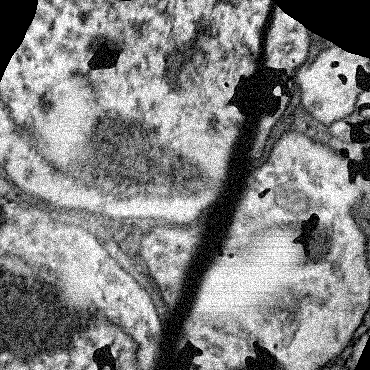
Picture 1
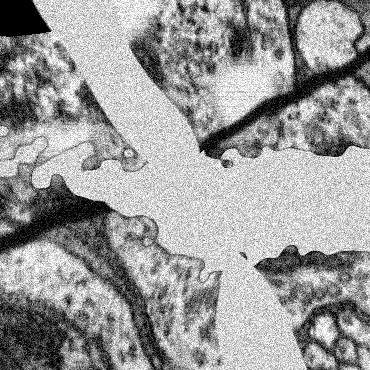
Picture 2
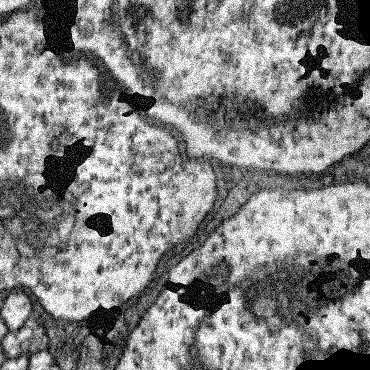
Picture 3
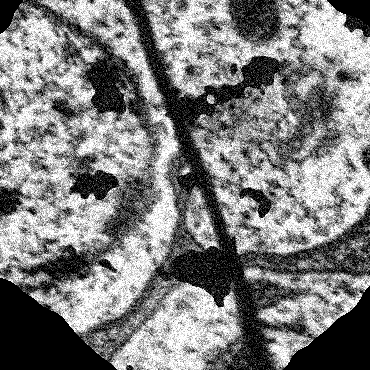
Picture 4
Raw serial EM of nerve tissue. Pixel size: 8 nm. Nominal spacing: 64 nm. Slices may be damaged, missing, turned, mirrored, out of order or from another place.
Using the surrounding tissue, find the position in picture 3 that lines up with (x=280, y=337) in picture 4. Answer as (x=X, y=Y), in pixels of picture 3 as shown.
(x=217, y=333)

